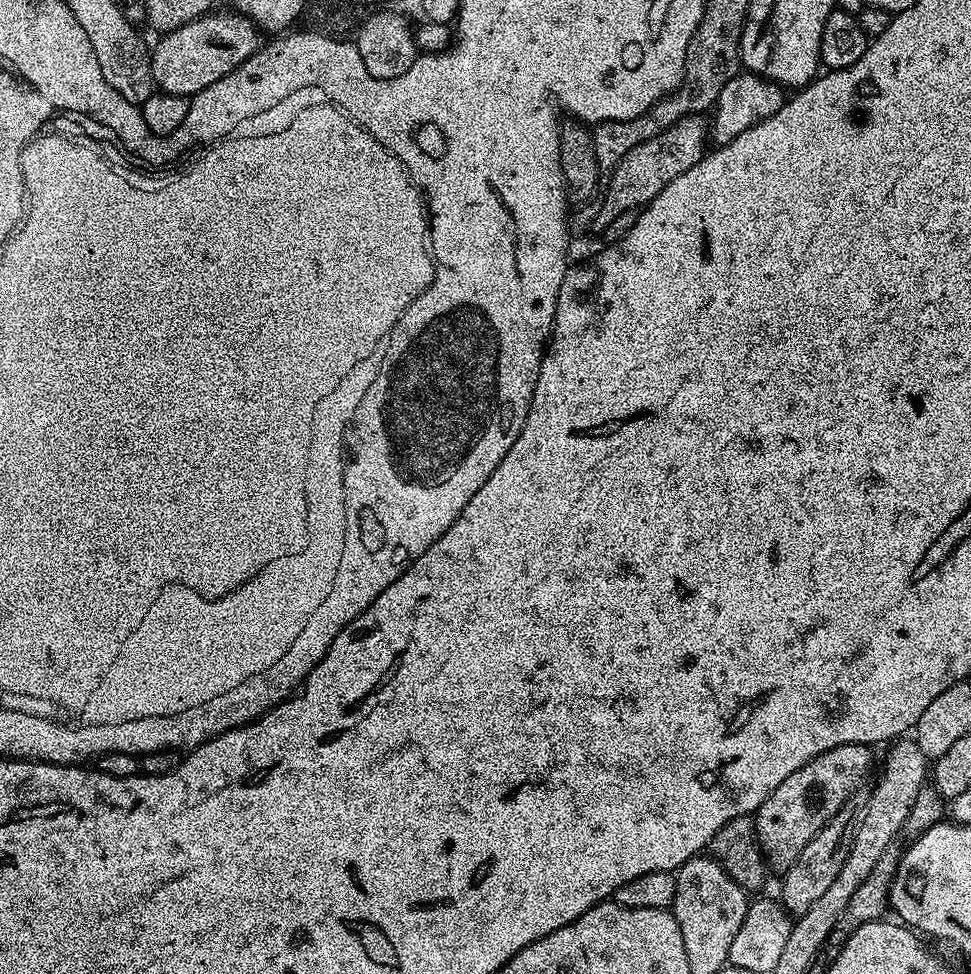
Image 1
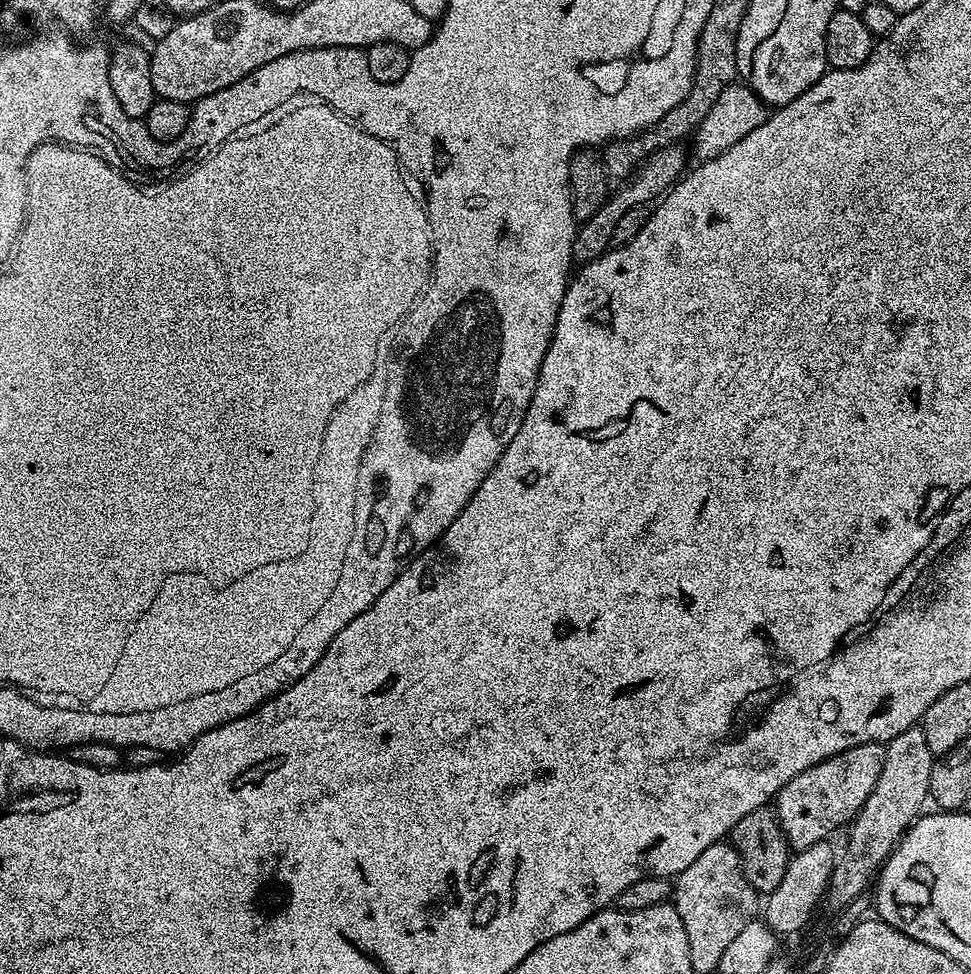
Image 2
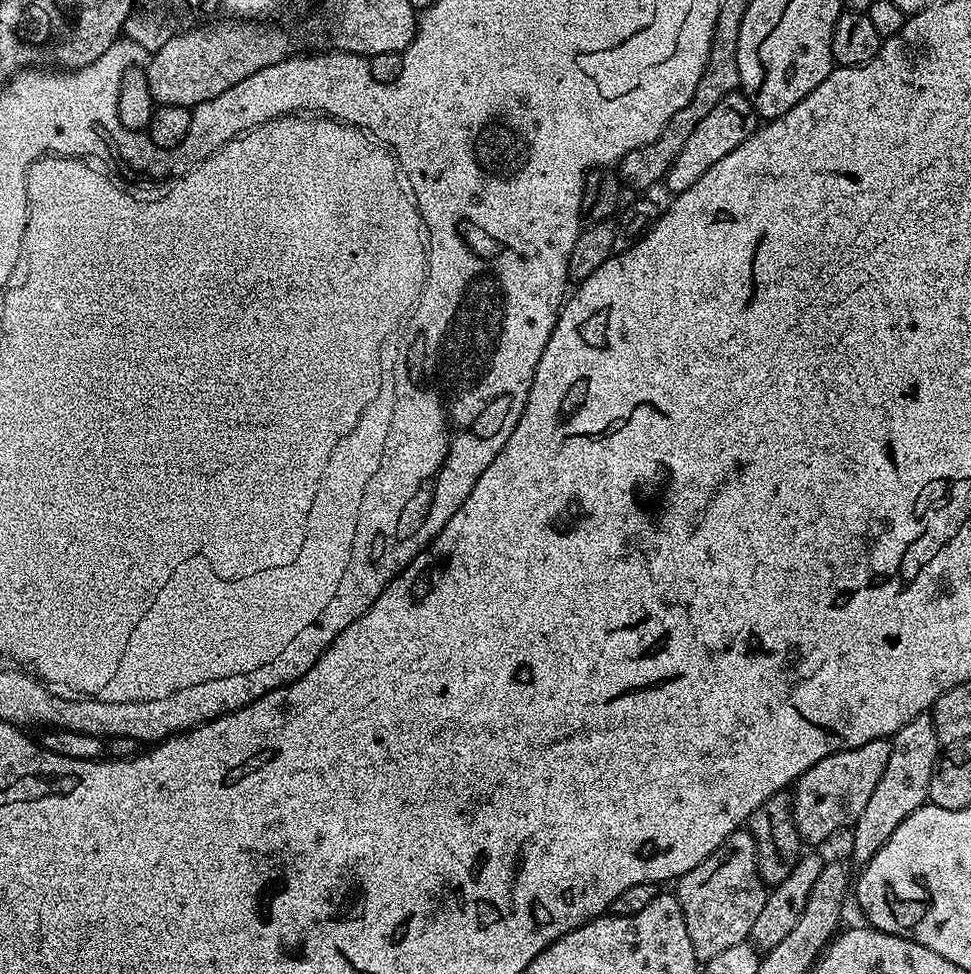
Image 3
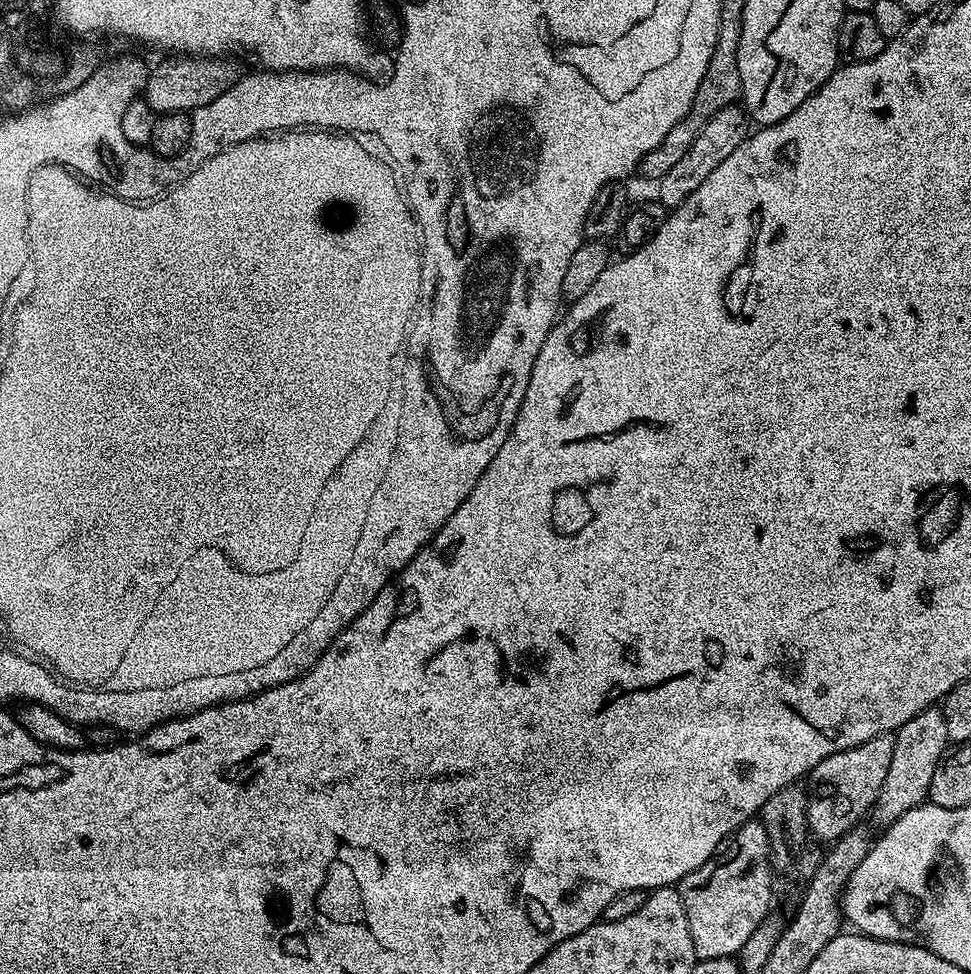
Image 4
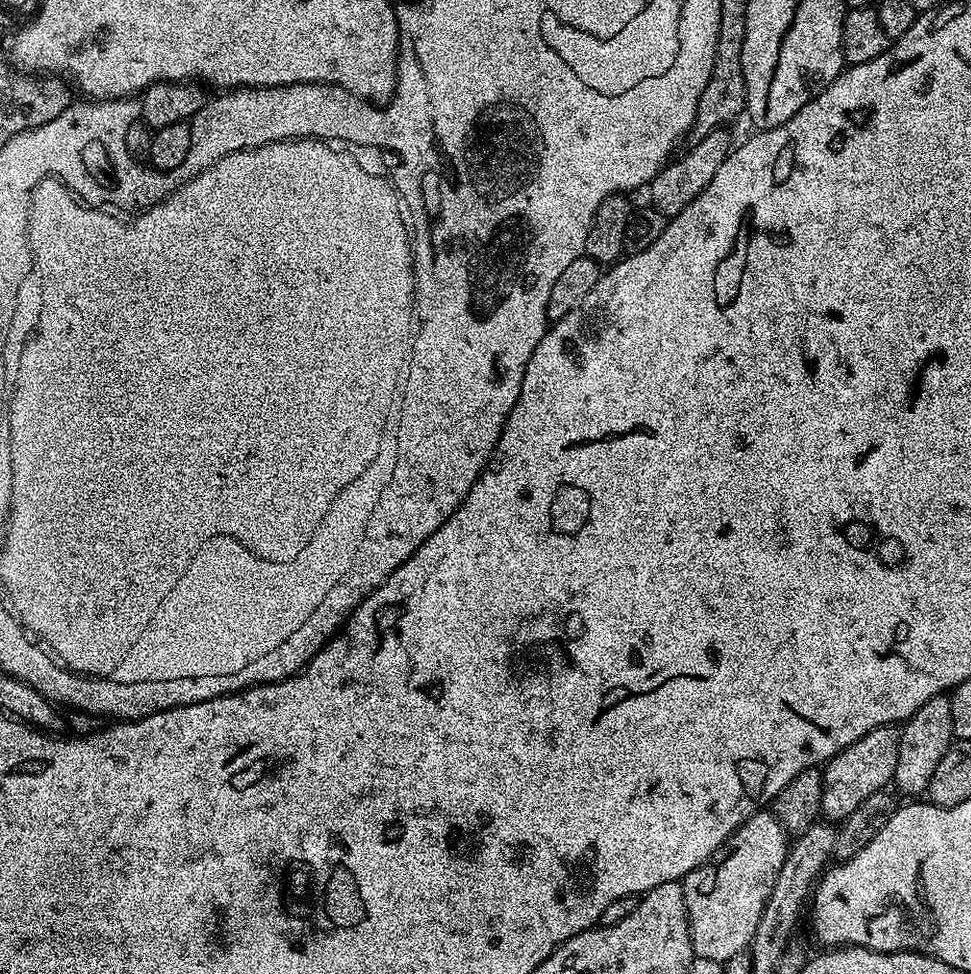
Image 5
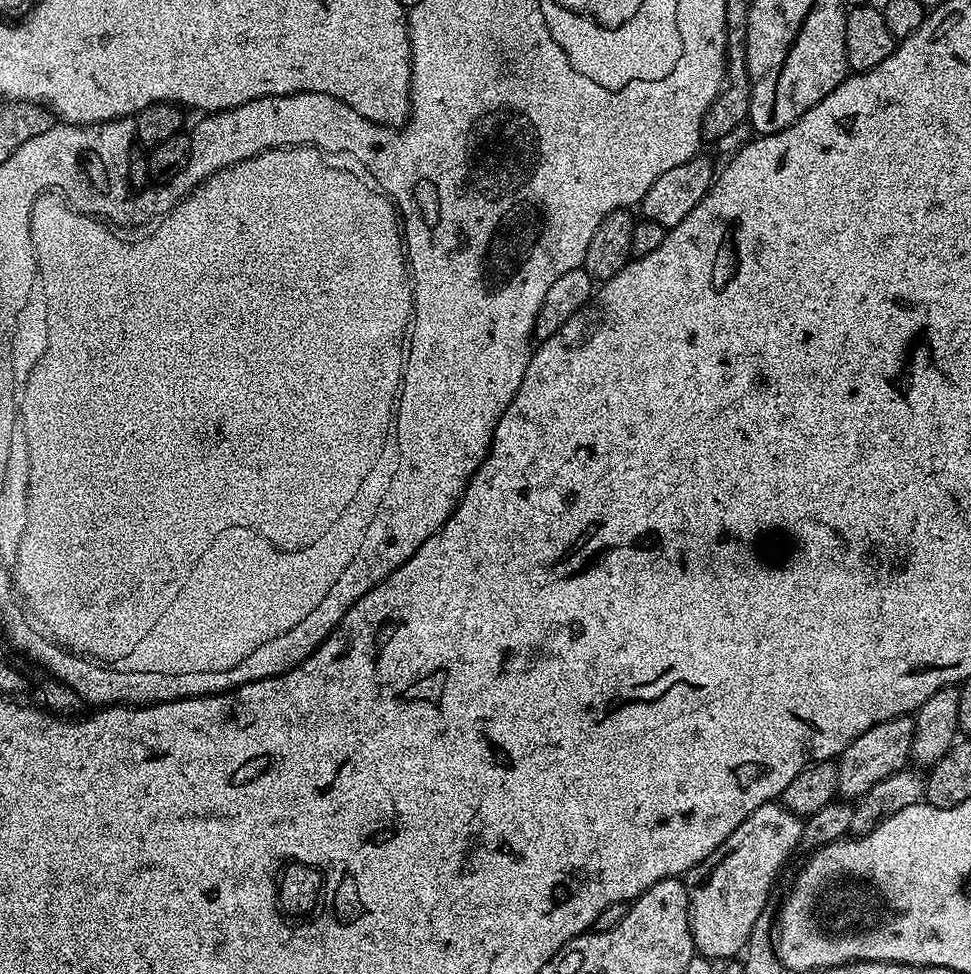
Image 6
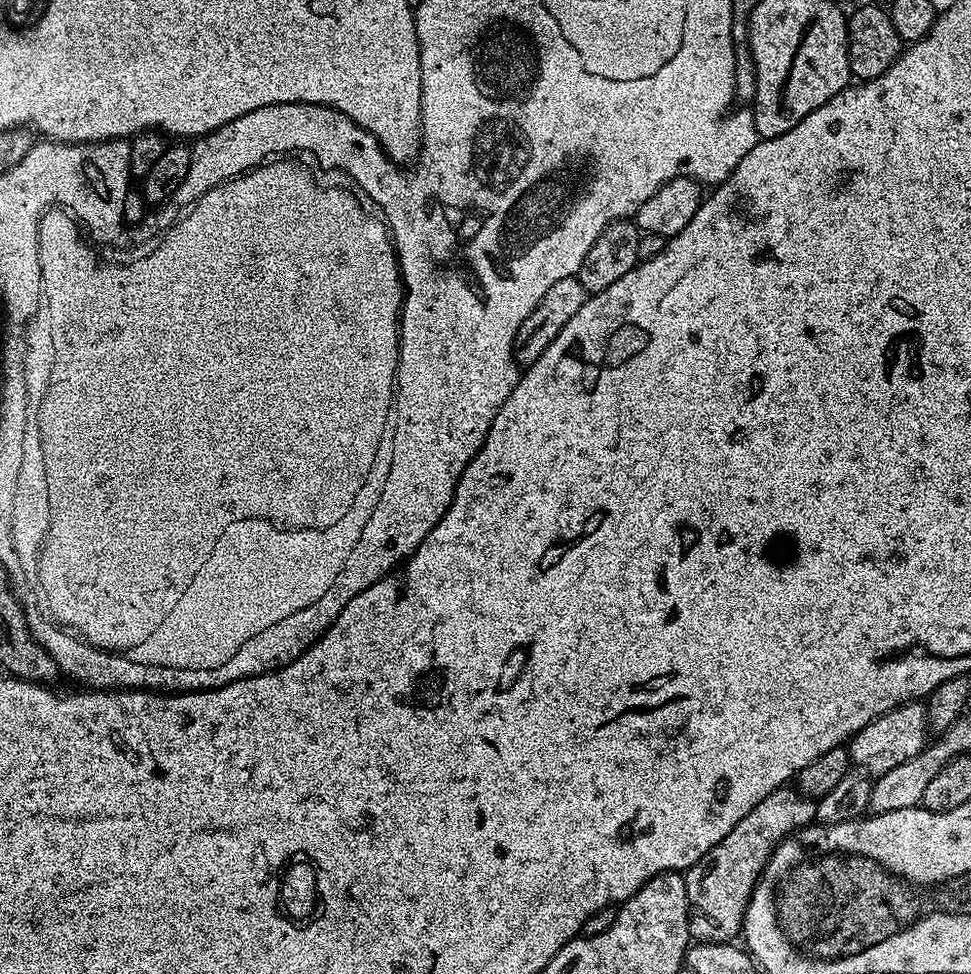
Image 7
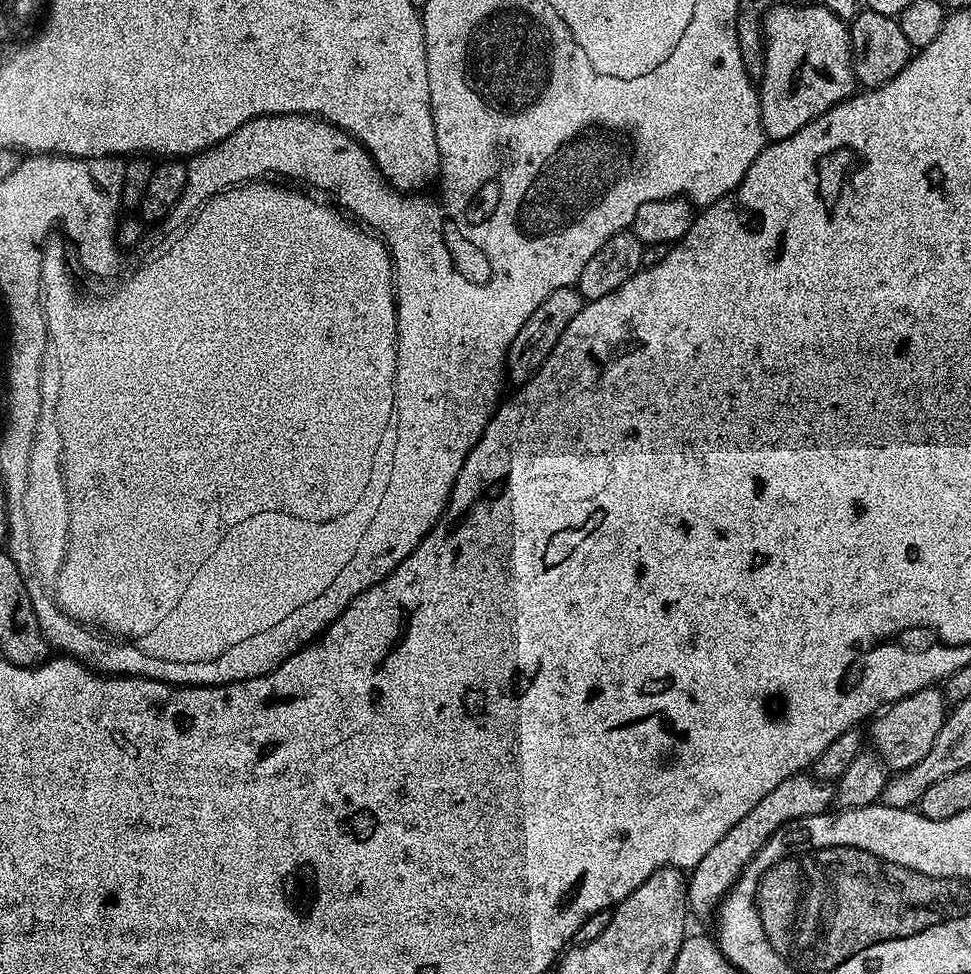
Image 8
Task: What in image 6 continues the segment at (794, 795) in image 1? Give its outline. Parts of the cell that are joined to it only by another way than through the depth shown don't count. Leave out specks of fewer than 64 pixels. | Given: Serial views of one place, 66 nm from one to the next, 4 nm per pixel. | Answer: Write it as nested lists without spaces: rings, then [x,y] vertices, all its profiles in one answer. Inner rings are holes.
[[[911,715],[899,716],[893,720],[882,722],[870,730],[866,730],[846,750],[840,753],[836,769],[838,770],[838,792],[844,798],[858,798],[874,786],[874,782],[882,782],[890,774],[901,771],[904,763],[909,763],[912,752],[912,735],[914,726]]]

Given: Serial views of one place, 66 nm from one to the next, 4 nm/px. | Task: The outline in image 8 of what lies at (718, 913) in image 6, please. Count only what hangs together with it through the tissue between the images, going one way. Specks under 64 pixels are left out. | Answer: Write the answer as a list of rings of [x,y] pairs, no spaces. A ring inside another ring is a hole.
[[[801,774],[786,778],[786,782],[779,784],[775,790],[770,790],[734,830],[722,838],[722,842],[707,852],[706,858],[698,862],[691,869],[688,885],[688,907],[691,915],[708,916],[717,911],[724,895],[734,887],[736,879],[746,870],[746,866],[762,850],[762,846],[769,840],[779,828],[784,828],[794,820],[801,820],[807,816],[817,816],[829,811],[834,804],[834,788],[831,783],[818,780],[811,774]]]

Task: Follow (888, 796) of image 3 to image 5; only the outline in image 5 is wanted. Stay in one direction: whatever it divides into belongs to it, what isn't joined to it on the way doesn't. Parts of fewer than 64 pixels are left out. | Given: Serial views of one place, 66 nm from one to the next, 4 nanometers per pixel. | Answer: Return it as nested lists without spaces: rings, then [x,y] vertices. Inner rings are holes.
[[[947,695],[935,696],[926,702],[908,720],[903,721],[899,729],[900,745],[898,746],[898,766],[894,777],[895,787],[900,787],[908,798],[916,798],[927,793],[930,778],[934,778],[934,770],[938,770],[938,762],[942,762],[942,754],[950,750],[954,742],[954,718],[952,717],[952,701]]]

